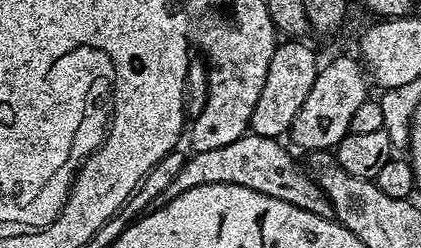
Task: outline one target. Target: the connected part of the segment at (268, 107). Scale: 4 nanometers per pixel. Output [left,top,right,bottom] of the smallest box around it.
[250,41,321,139]

